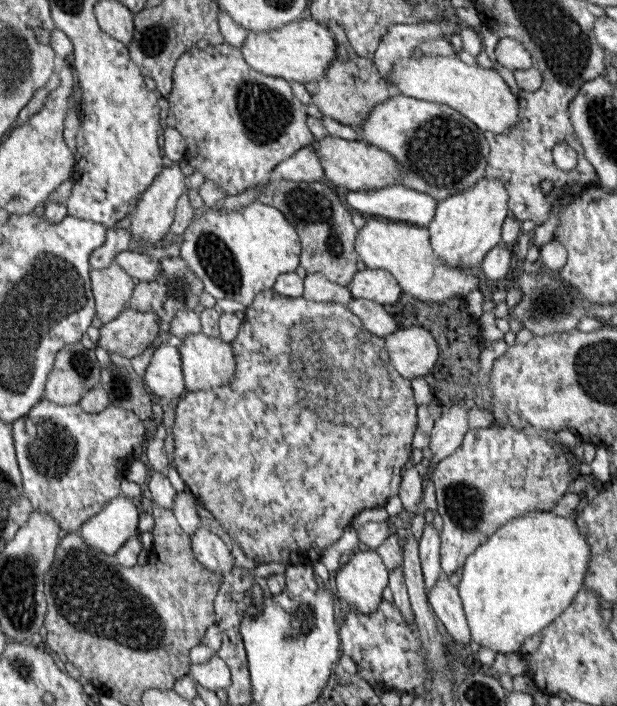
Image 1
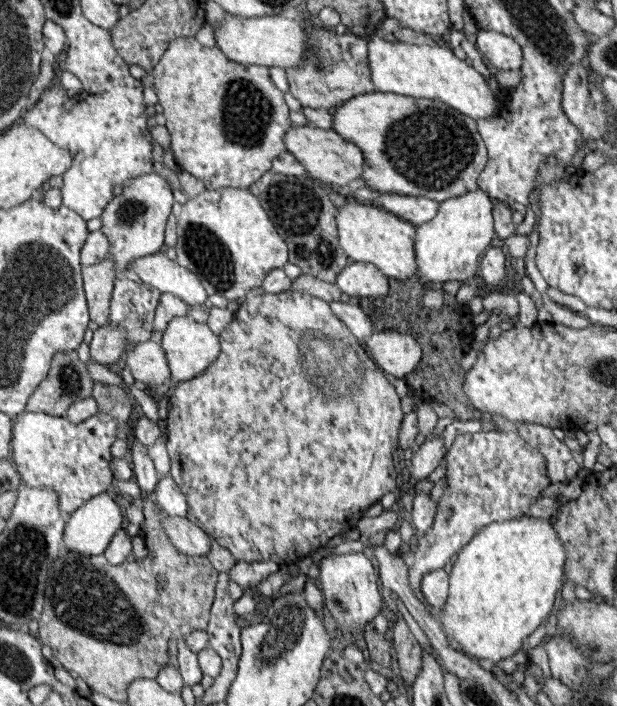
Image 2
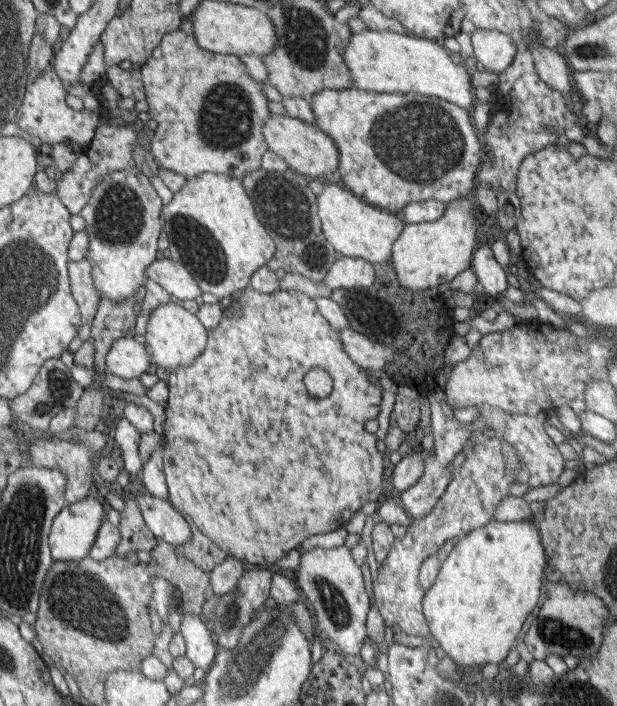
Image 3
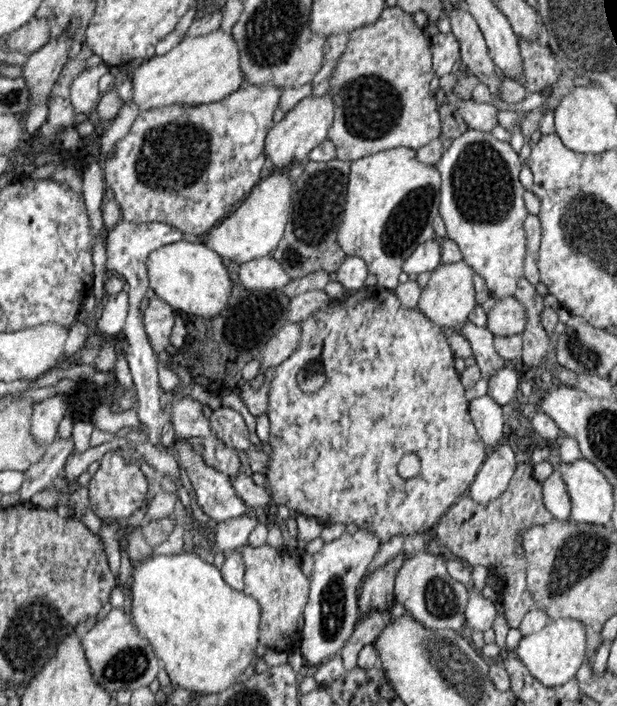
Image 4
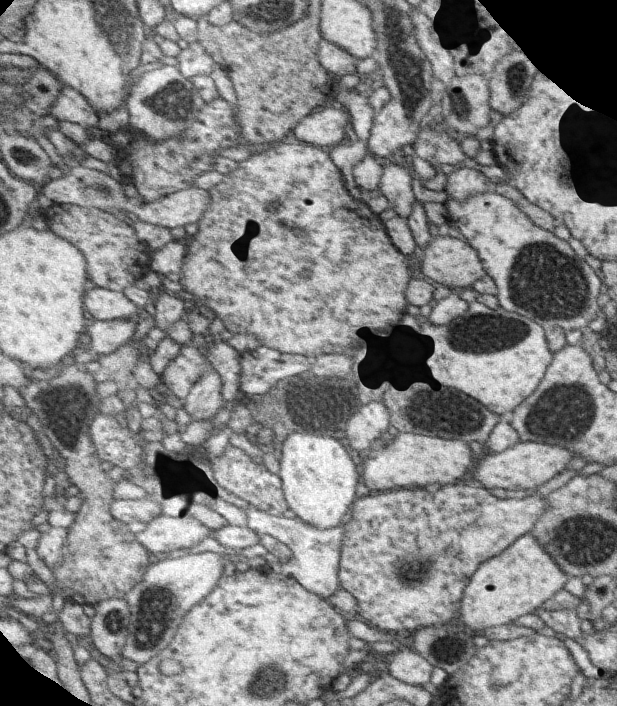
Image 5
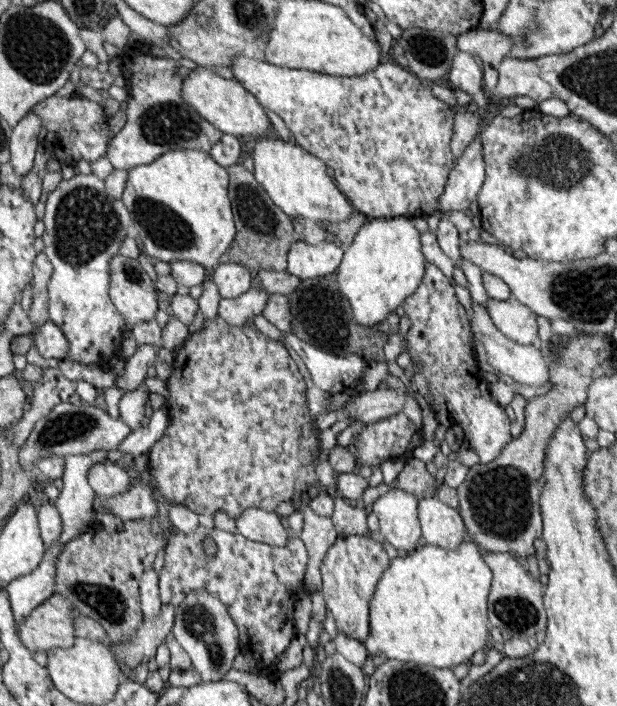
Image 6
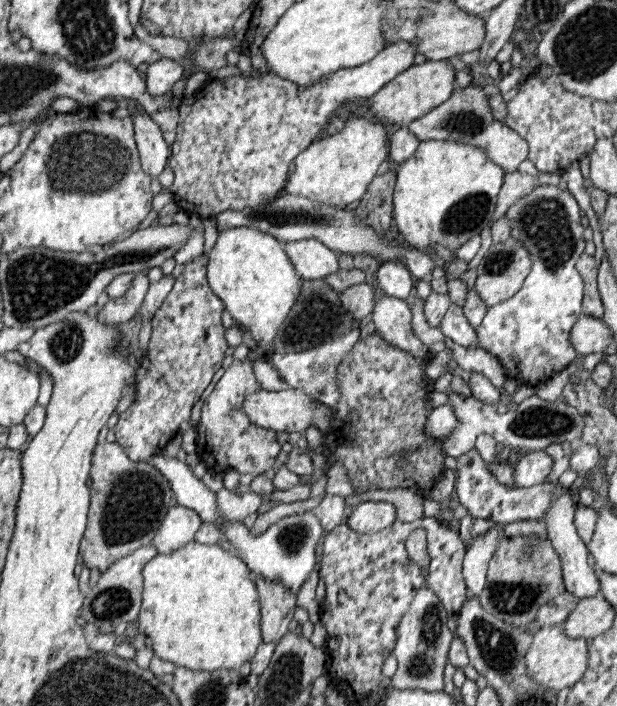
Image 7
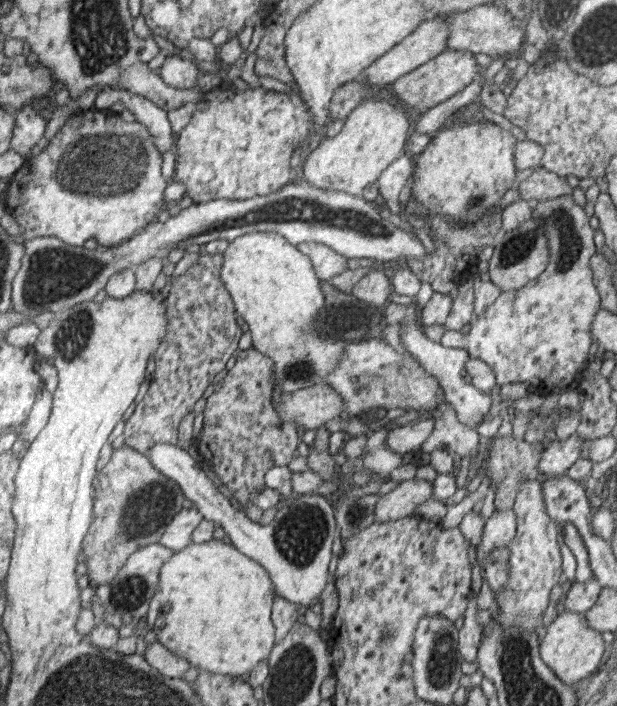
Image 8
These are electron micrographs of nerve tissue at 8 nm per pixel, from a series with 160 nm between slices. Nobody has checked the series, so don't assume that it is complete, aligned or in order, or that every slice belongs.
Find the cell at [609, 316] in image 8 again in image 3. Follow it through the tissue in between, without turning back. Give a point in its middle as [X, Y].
[130, 359]

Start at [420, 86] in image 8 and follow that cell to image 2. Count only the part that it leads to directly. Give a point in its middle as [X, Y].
[328, 159]

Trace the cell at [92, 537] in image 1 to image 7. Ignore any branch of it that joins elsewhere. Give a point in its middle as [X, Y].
[616, 550]

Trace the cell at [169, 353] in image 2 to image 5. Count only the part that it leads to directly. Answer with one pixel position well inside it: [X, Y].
[446, 262]

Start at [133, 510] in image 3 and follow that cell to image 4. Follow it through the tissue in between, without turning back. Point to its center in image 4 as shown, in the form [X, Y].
[492, 535]

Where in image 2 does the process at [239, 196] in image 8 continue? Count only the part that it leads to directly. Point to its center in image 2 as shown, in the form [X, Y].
[412, 147]

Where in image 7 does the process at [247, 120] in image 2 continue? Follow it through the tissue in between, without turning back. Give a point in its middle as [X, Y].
[466, 117]

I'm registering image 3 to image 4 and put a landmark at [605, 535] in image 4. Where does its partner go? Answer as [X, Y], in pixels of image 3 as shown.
[48, 585]

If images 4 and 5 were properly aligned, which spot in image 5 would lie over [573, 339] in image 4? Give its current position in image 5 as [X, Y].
[459, 134]

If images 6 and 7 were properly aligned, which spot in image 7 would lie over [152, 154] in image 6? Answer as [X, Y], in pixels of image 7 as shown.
[464, 154]

